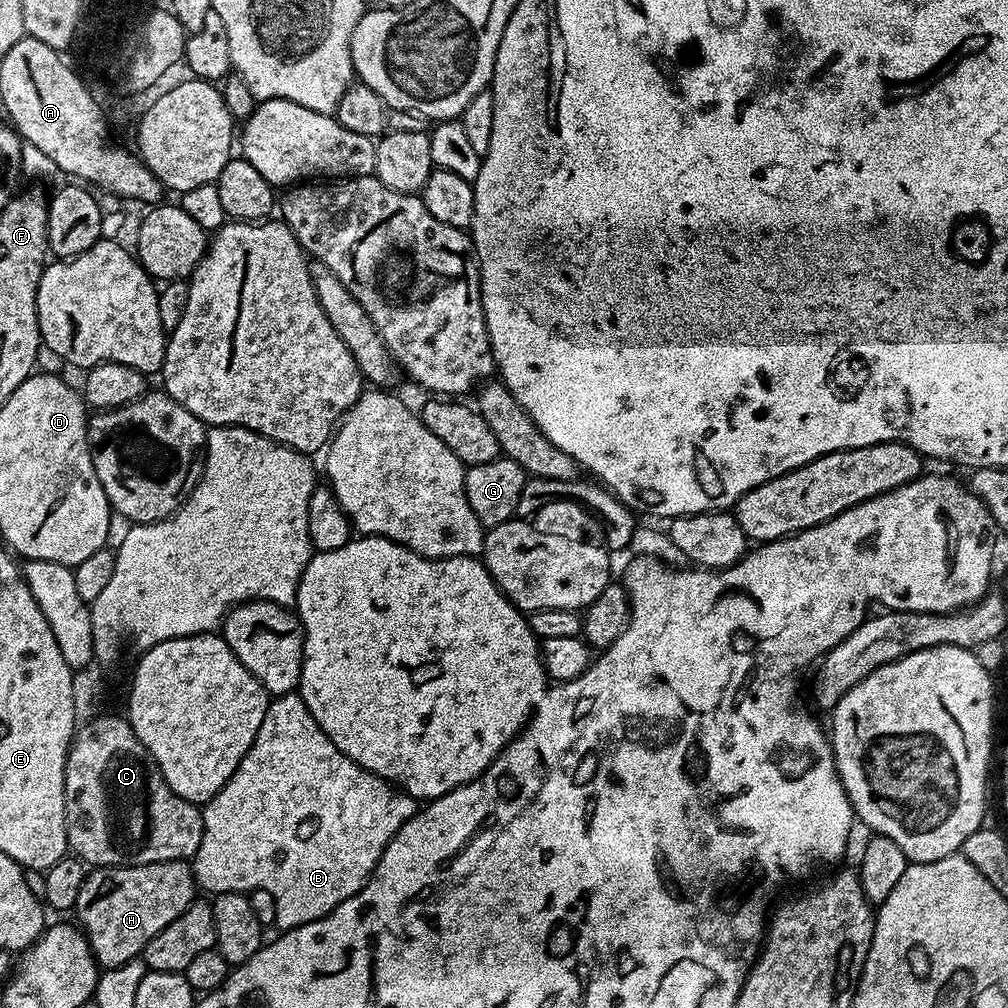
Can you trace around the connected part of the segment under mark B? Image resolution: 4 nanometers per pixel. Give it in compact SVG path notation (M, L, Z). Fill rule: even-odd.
M289 694L275 697L269 703L266 718L262 718L262 726L258 726L258 734L254 738L250 750L242 758L242 762L238 762L234 774L225 782L222 790L218 790L218 794L214 794L214 798L203 805L202 811L204 813L202 842L191 861L197 885L201 889L216 888L215 890L220 892L243 892L245 894L253 892L255 888L270 890L270 894L274 894L276 899L275 927L287 930L302 926L306 922L322 919L326 914L333 912L342 902L346 902L346 898L358 894L358 890L362 890L362 886L371 878L378 858L382 858L382 854L394 838L394 834L398 834L400 827L418 811L418 801L415 796L408 795L396 785L389 784L380 776L367 772L365 768L358 766L350 758L346 758L346 754L342 754L342 750L338 750L338 746L334 746L334 742L330 742L330 738L326 738L326 734L320 729L318 722L314 722L314 718L301 696Z

